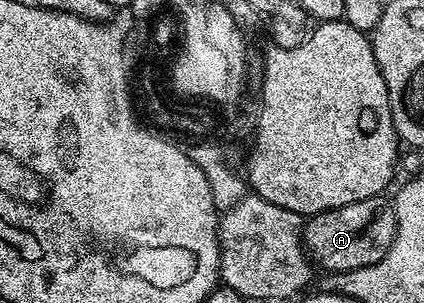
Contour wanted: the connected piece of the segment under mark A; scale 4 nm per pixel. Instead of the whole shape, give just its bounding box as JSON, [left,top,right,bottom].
[302,197,395,274]

